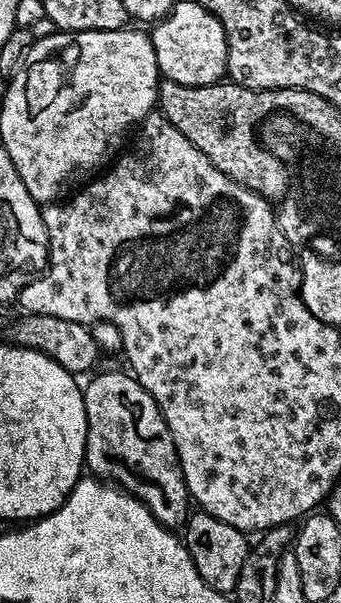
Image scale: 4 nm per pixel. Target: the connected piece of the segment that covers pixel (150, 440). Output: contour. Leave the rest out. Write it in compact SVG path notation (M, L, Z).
M97 372L89 385L83 386L84 406L86 407L86 451L84 464L91 476L107 481L130 495L134 495L154 515L154 519L169 527L183 526L190 516L190 498L182 475L180 460L170 435L170 427L154 399L141 387L136 378L124 373Z

